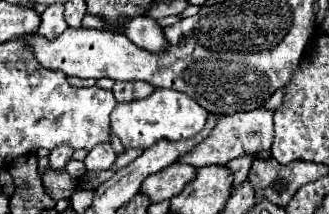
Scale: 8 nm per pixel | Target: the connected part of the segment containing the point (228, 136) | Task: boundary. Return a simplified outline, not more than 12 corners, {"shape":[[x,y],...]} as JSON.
{"shape":[[274,109],[218,117],[178,161],[206,167],[268,153]]}

